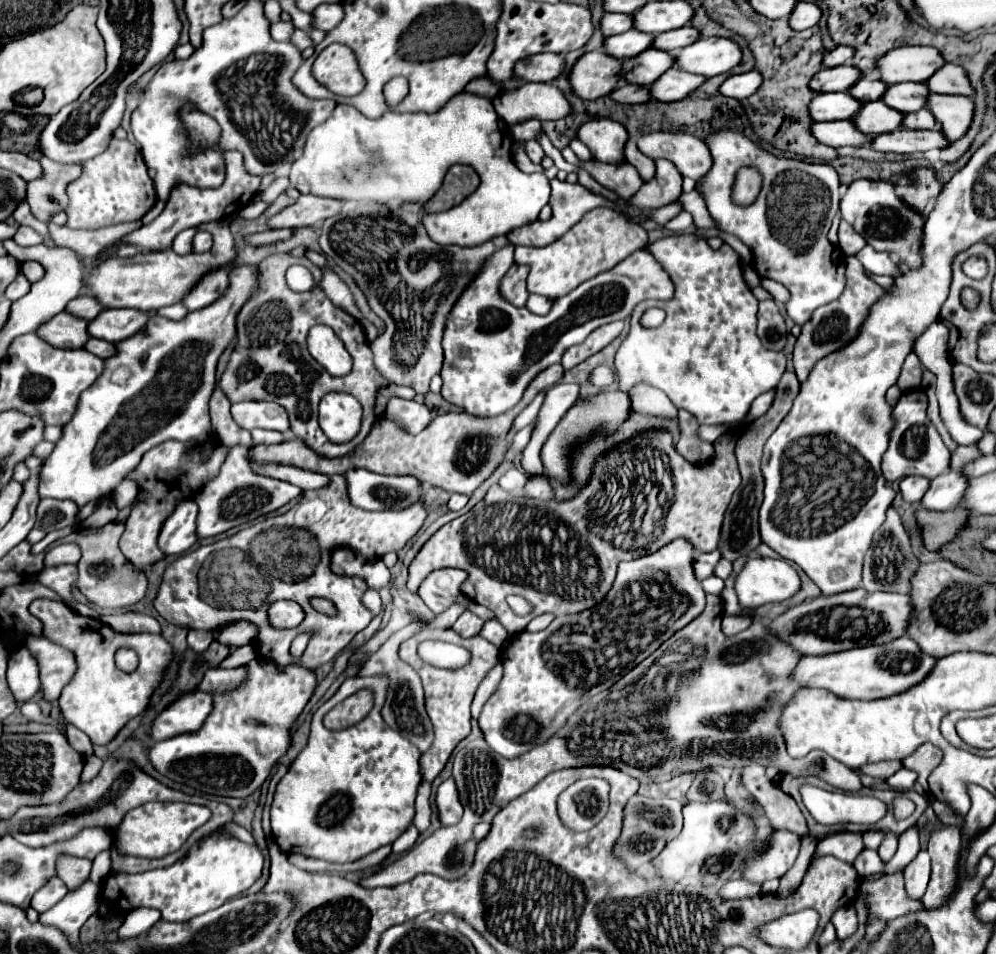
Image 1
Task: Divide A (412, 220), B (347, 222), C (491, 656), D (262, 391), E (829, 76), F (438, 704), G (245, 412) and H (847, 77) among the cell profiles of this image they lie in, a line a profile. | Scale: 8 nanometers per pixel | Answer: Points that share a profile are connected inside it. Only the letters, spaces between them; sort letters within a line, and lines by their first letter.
A B
C F
D
E H
G

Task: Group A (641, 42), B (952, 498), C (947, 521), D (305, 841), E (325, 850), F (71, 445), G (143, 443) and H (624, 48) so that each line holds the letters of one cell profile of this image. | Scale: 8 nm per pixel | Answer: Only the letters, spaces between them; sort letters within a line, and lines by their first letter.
A H
B
C
D E
F G

